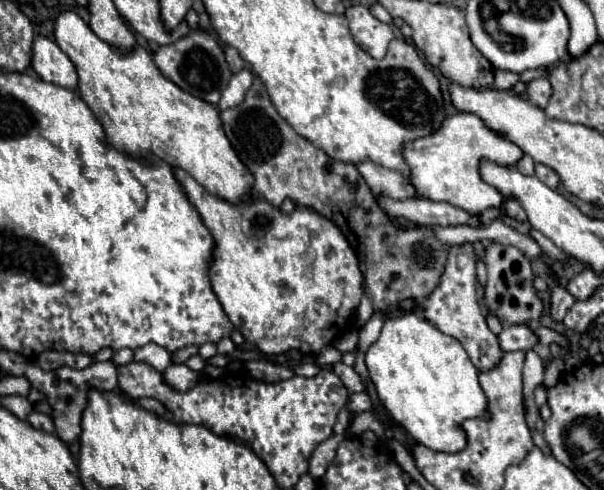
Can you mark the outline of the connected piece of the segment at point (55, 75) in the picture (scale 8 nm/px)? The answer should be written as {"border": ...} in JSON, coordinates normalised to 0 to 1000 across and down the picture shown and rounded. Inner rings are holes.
{"border":[[[61,73],[55,82],[51,135],[75,167],[88,167],[114,184],[127,180],[127,147],[121,127],[88,82],[75,73]]]}

